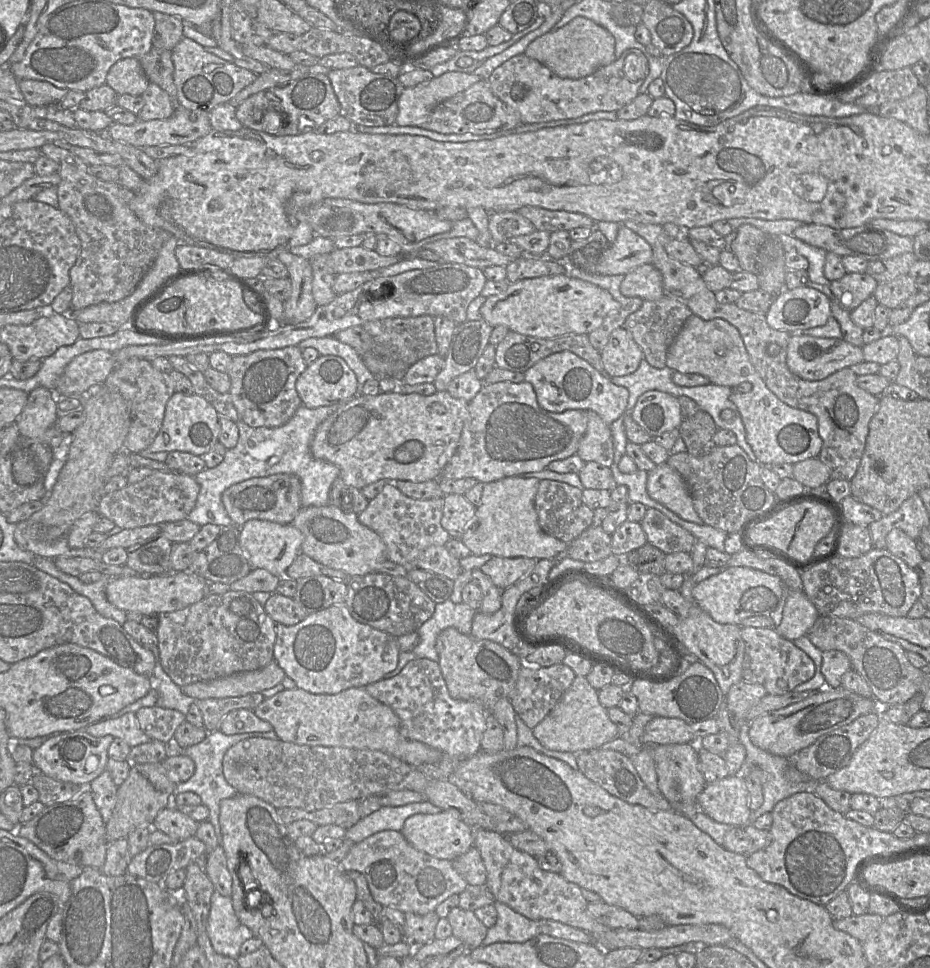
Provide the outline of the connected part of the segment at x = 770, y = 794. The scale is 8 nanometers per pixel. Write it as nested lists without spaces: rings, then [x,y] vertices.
[[[748,723],[742,725],[739,740],[746,751],[744,779],[750,768],[760,768],[764,772],[764,783],[762,784],[764,801],[757,810],[752,811],[751,823],[762,814],[771,812],[781,800],[795,793],[813,792],[814,780],[795,783],[787,778],[787,770],[791,765],[789,758],[771,754],[751,742]]]

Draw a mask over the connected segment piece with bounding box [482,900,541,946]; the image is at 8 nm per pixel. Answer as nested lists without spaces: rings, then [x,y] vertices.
[[[499,901],[493,903],[497,910],[495,925],[488,928],[483,946],[494,943],[523,943],[540,933],[538,922],[515,912]]]

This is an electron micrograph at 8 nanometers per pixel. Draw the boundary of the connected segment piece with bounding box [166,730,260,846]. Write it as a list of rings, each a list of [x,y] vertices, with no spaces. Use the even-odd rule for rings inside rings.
[[[216,730],[208,732],[203,741],[185,748],[183,750],[177,749],[174,744],[167,745],[167,754],[182,754],[190,757],[195,764],[194,774],[186,781],[179,782],[175,786],[174,795],[180,792],[193,792],[197,794],[204,806],[209,810],[208,820],[214,828],[217,843],[222,846],[222,834],[219,824],[219,804],[220,801],[226,798],[231,798],[237,795],[237,791],[227,783],[223,775],[222,760],[225,752],[234,744],[241,740],[245,740],[260,735],[259,732],[241,733],[234,735],[225,735],[221,731]]]

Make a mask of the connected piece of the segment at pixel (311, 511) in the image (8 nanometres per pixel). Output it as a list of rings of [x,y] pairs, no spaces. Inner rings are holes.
[[[336,505],[301,507],[291,524],[303,534],[301,552],[350,577],[376,572],[378,566],[388,560],[387,547],[381,537],[362,525],[357,514],[345,512]]]

